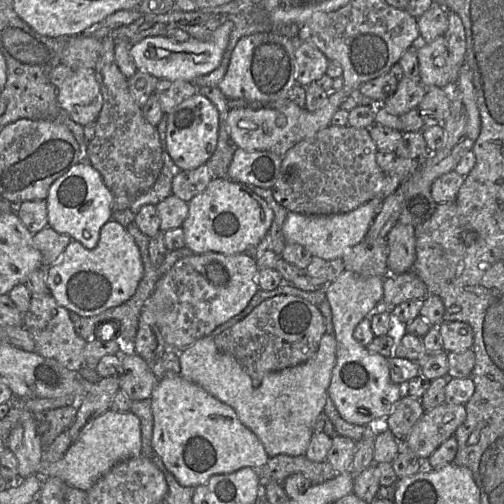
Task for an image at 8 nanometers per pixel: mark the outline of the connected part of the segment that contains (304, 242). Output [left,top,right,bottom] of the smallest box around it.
[282,197,382,260]

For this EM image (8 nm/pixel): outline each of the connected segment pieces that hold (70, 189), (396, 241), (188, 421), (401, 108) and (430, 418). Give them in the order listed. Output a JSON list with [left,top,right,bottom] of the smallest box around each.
[[45,162,114,250],[387,222,415,275],[151,375,270,488],[380,77,426,116],[398,402,465,459]]

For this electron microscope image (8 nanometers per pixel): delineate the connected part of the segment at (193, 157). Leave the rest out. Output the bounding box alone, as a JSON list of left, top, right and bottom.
[167,92,219,171]

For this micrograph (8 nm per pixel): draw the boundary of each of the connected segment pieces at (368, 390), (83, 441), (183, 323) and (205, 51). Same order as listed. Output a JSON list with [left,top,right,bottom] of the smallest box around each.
[[325,269,406,426],[36,409,141,491],[143,252,260,351],[130,22,232,82]]

